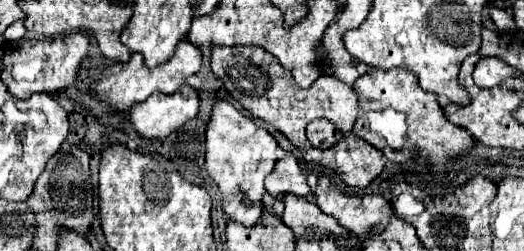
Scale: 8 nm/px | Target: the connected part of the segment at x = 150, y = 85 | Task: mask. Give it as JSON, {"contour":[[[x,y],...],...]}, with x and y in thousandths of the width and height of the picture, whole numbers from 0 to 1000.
{"contour":[[[345,155],[334,211],[330,211],[330,227],[319,251],[307,251],[307,259],[284,275],[273,251],[273,219],[254,211],[242,251],[219,251],[208,275],[200,275],[189,331],[177,339],[177,363],[185,363],[185,386],[197,410],[204,410],[204,418],[212,418],[219,434],[254,426],[258,410],[277,402],[296,363],[311,363],[315,378],[334,371],[353,331],[353,315],[372,299],[380,275],[384,275],[384,203],[368,171],[361,171],[357,155]]]}

